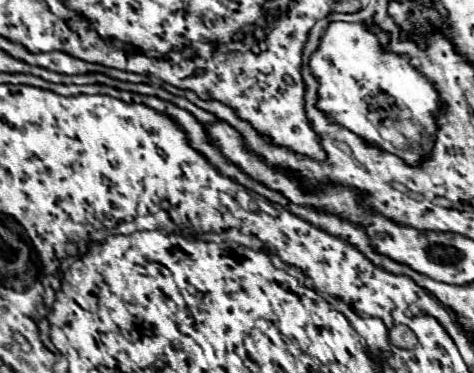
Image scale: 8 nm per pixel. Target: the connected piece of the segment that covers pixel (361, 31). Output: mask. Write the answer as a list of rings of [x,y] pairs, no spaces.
[[[329,22],[327,30],[321,36],[319,48],[309,58],[309,70],[319,82],[315,106],[321,112],[327,112],[327,116],[331,116],[335,124],[355,132],[367,144],[379,144],[379,148],[399,156],[405,164],[419,166],[423,162],[421,154],[411,150],[401,152],[389,140],[381,138],[379,128],[367,118],[367,92],[387,92],[393,96],[395,106],[405,106],[413,114],[429,114],[431,132],[439,130],[437,118],[445,104],[441,102],[431,80],[419,74],[419,70],[411,64],[411,58],[407,54],[395,54],[393,50],[389,50],[389,42],[389,32],[373,32],[371,24],[367,22]]]

